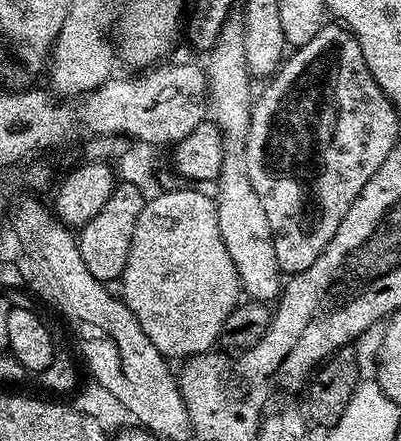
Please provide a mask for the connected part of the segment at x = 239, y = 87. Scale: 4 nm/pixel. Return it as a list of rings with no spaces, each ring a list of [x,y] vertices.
[[[227,17],[220,36],[208,52],[207,58],[210,59],[204,62],[204,69],[208,87],[208,114],[218,127],[218,131],[222,133],[223,156],[216,179],[220,236],[224,240],[224,248],[228,248],[228,256],[232,256],[234,261],[241,289],[245,293],[247,290],[250,293],[247,295],[253,301],[270,304],[284,289],[284,275],[276,260],[272,228],[268,228],[268,215],[264,212],[264,204],[260,204],[260,196],[256,196],[256,188],[252,188],[252,180],[248,176],[246,141],[252,105],[252,93],[250,94],[252,75],[246,69],[244,60],[241,17]]]

